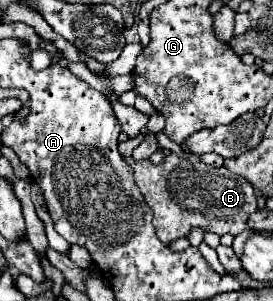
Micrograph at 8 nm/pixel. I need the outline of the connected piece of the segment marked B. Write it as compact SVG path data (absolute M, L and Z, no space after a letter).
M169 154L167 162L153 164L151 160L127 160L135 172L135 182L141 188L147 204L153 208L153 226L157 228L159 240L169 246L177 238L187 236L195 226L215 232L219 236L237 236L247 228L247 218L257 210L257 196L253 186L227 170L225 166L213 168L203 162L191 162L177 154Z

